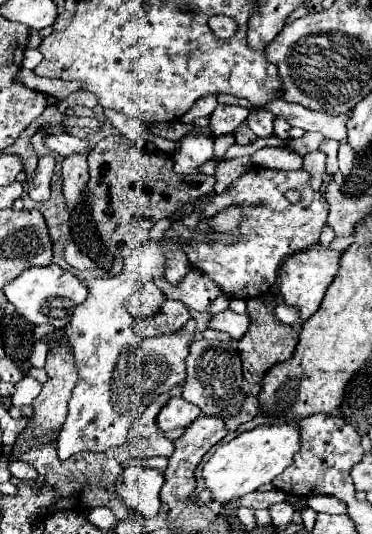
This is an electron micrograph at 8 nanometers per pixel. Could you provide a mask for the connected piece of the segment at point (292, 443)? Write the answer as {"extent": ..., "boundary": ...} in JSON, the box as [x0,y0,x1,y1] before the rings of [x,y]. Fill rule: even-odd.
{"extent":[202,425,300,503],"boundary":[[[260,425],[220,445],[202,467],[202,479],[206,489],[212,493],[212,503],[228,503],[272,483],[272,479],[292,463],[298,449],[300,433],[294,425]]]}

